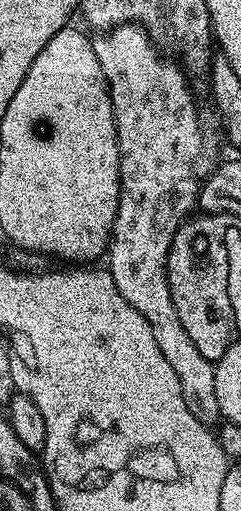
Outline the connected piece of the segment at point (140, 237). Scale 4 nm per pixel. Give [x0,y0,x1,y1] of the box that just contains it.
[92,24,221,426]

